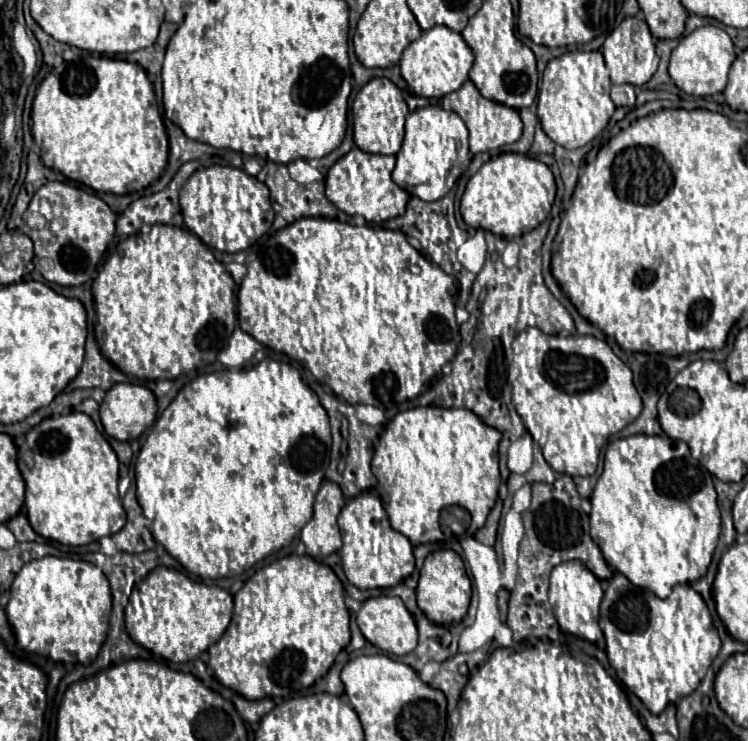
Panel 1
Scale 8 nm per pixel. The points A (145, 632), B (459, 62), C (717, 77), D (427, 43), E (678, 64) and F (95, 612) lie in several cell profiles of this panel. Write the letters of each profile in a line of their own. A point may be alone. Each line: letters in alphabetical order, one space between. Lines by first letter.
A
B D
C E
F

